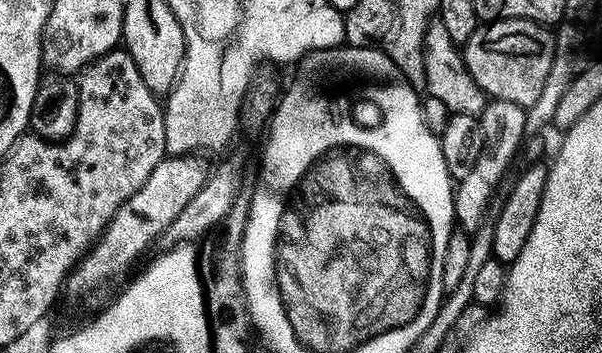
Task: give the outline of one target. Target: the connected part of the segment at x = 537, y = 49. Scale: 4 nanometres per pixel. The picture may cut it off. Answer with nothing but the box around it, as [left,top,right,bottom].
[461,19,555,107]

